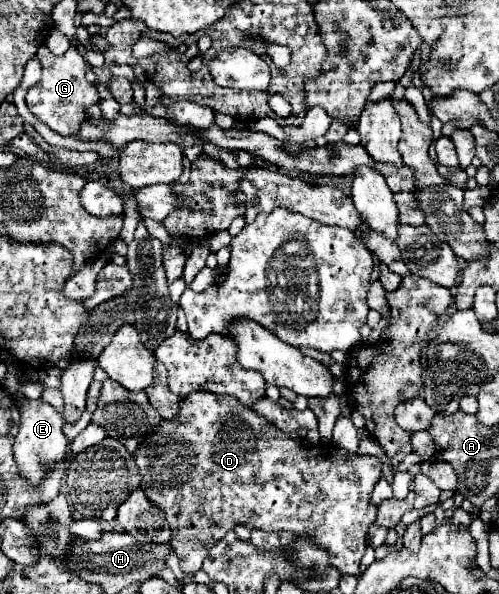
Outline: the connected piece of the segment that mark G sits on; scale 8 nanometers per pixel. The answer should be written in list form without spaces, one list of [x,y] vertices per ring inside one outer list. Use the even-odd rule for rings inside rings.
[[[41,45],[41,49],[37,49],[37,57],[43,67],[43,77],[27,91],[27,107],[59,135],[75,135],[81,123],[87,119],[85,109],[101,103],[99,87],[85,79],[85,73],[91,71],[91,67],[73,45],[63,55],[53,55],[47,45]]]

